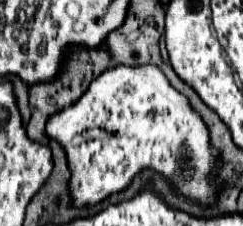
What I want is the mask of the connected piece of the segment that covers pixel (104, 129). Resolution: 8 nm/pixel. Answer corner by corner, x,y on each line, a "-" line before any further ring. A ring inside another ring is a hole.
117,65
113,69
107,69
89,85
89,89
81,95
81,99
77,99
63,111
55,113
47,121
45,133
49,139
57,141
67,155
67,165
71,171
69,197
71,205
77,209
93,207
105,201
111,193
121,193
145,169
163,175
165,181
173,185
175,195
183,195
191,203
209,207
215,205
217,199
221,197
219,185
223,183
221,179
215,179
219,177
217,171
221,169
223,163
221,151
211,147
209,129
205,121
191,107
189,99
169,83
165,73
157,65
141,65
141,67

